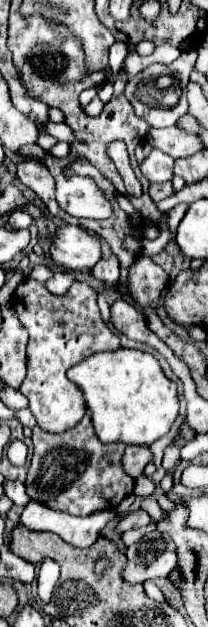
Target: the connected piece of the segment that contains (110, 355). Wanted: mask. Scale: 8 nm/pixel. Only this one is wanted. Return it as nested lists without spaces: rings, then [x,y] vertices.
[[[123,347],[117,351],[93,353],[85,361],[73,365],[67,377],[83,389],[95,433],[99,433],[103,443],[123,441],[127,445],[151,445],[169,433],[179,415],[177,383],[165,377],[159,361],[151,353]]]

